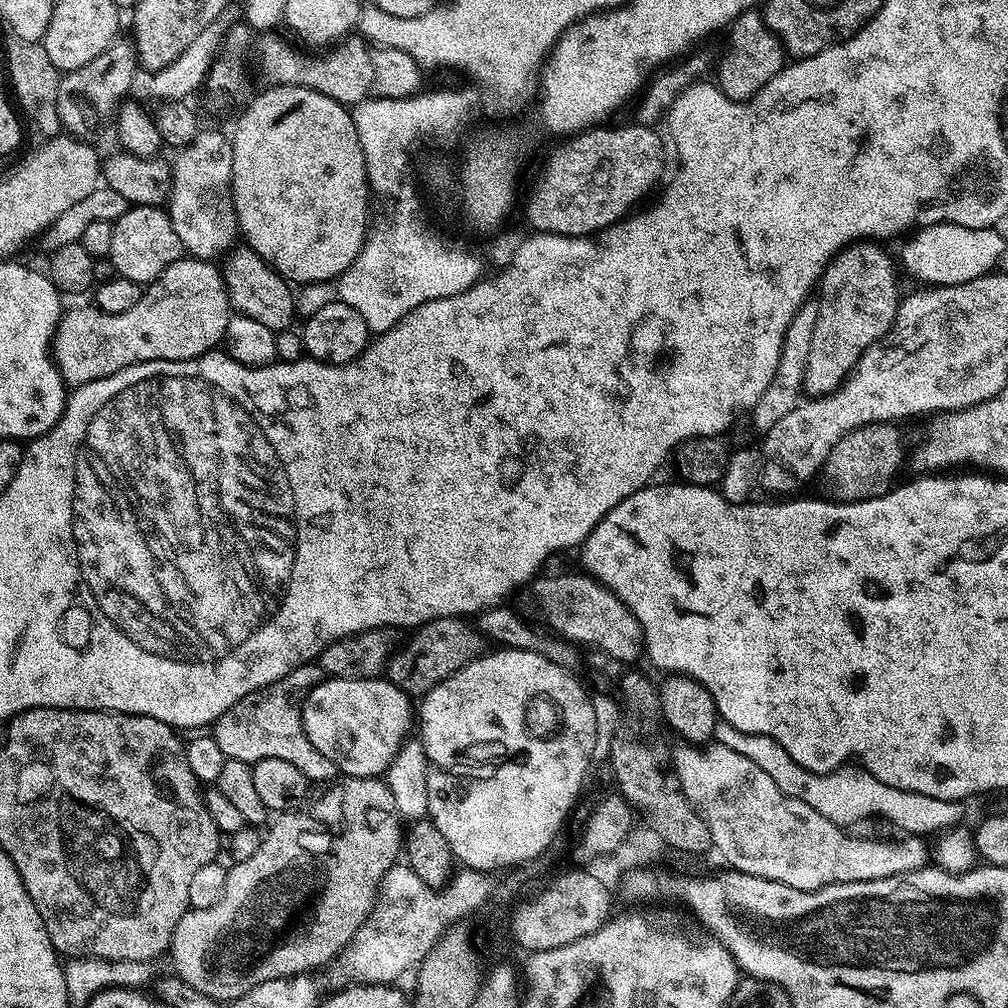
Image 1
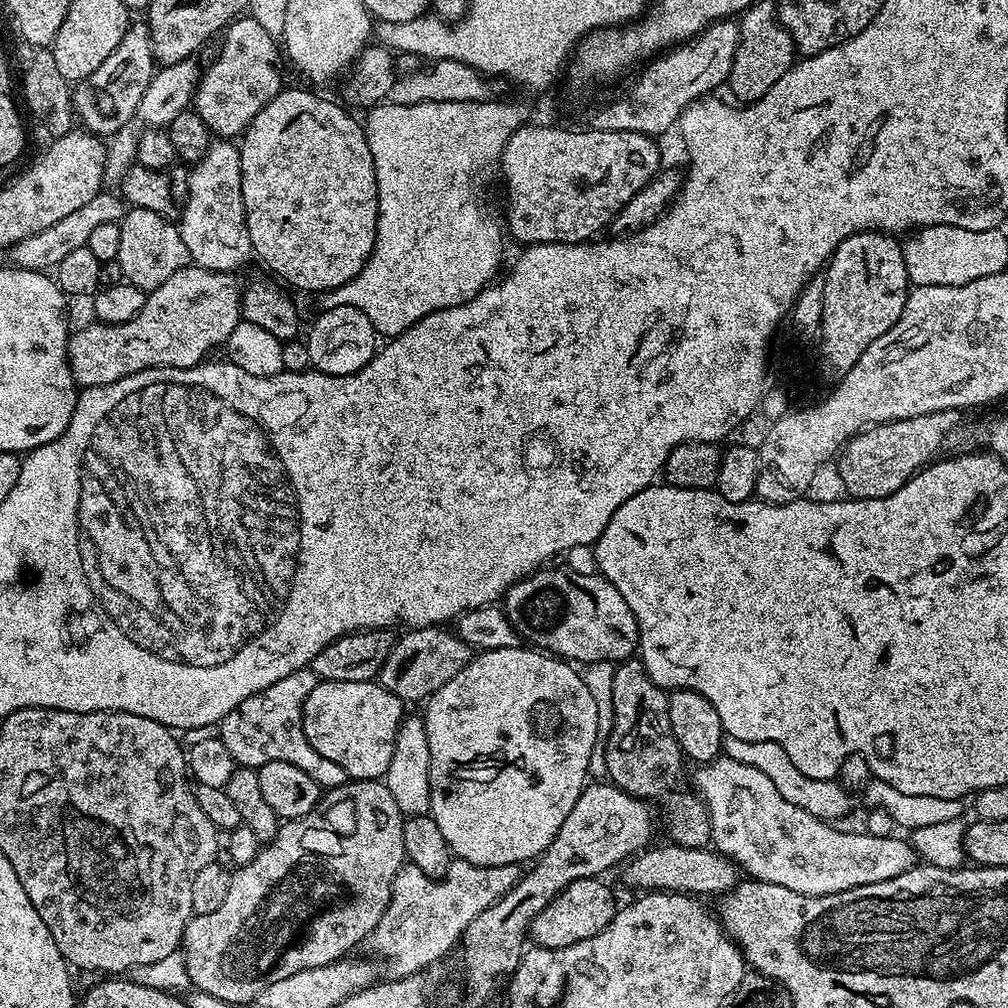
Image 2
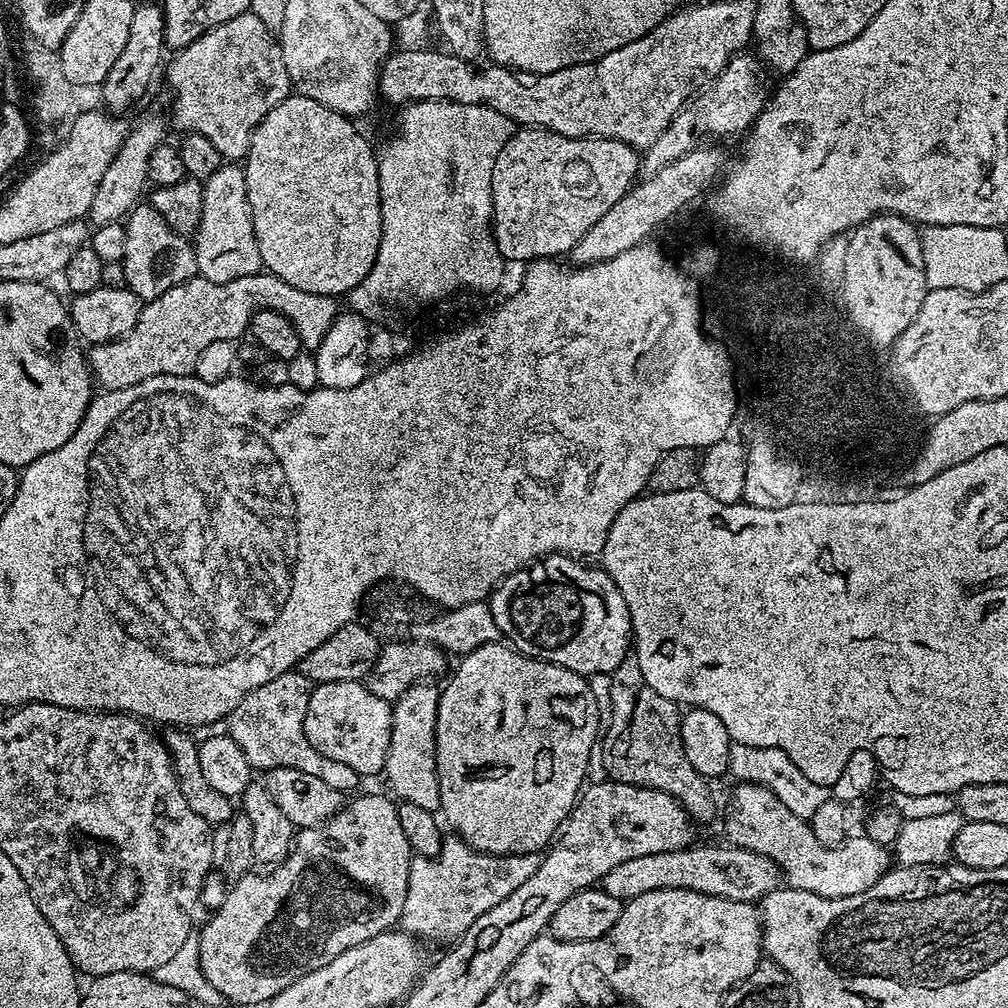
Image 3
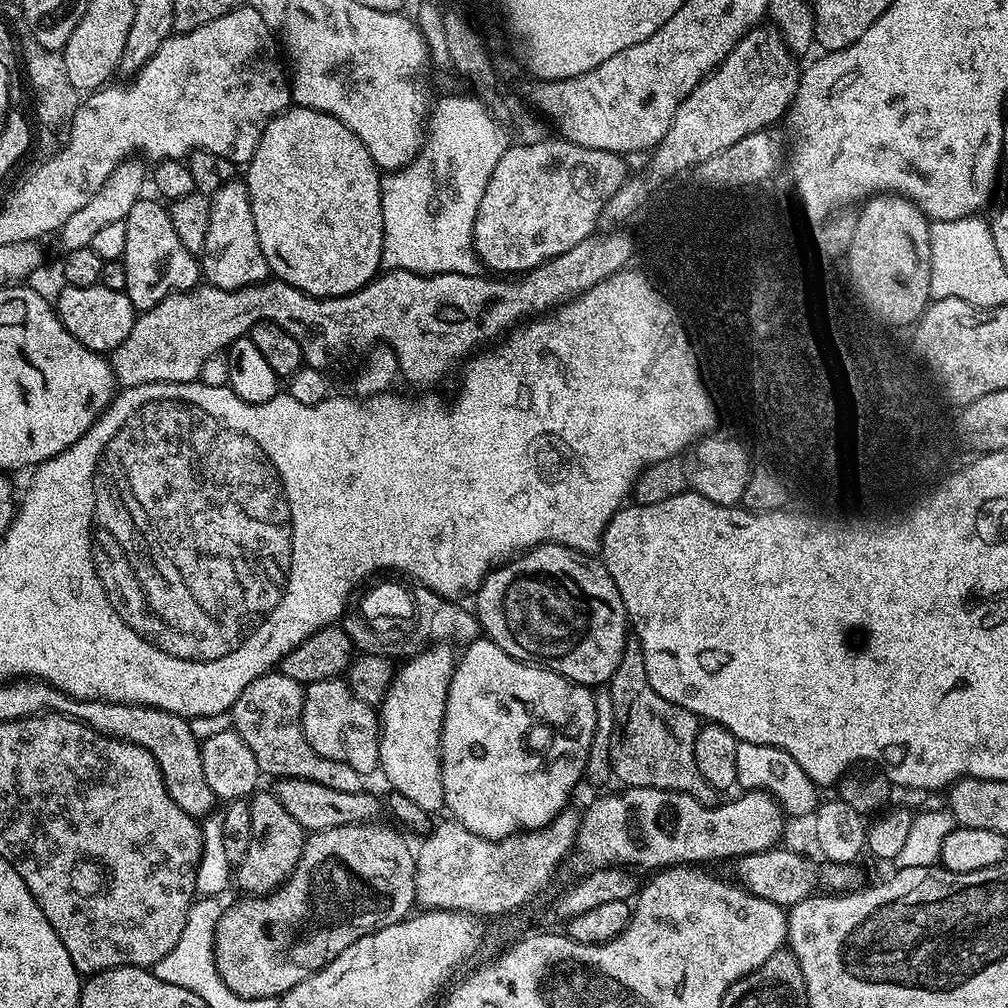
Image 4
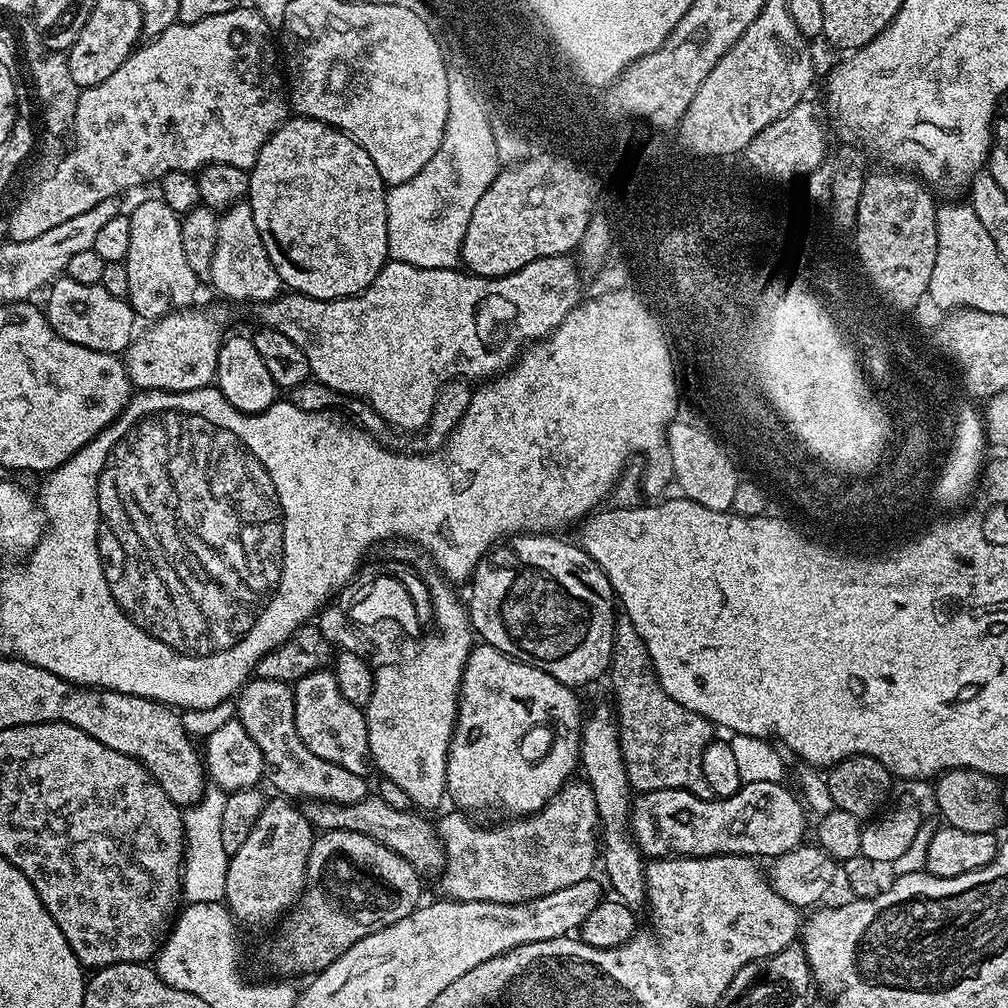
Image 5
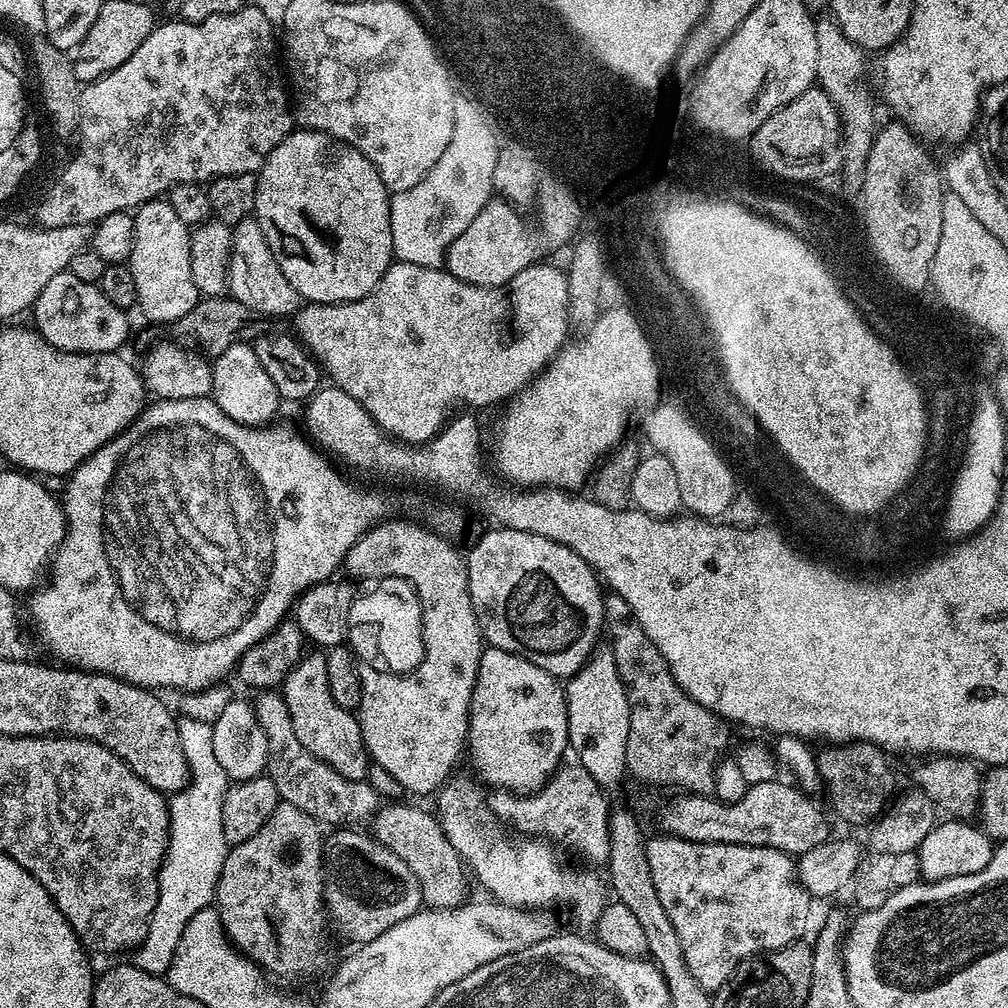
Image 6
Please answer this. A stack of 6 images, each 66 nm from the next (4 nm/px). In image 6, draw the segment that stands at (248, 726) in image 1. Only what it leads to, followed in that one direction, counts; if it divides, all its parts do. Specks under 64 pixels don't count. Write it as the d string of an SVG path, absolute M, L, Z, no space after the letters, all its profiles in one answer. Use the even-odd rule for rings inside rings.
M260 690L255 696L258 726L262 726L262 734L266 734L268 747L266 775L277 787L279 799L290 806L298 806L298 810L314 817L324 826L360 826L363 820L364 823L371 821L376 809L381 807L382 797L370 787L367 780L342 778L338 770L314 758L314 754L310 754L310 750L298 742L294 722L290 722L290 710L286 710L286 702L279 691Z

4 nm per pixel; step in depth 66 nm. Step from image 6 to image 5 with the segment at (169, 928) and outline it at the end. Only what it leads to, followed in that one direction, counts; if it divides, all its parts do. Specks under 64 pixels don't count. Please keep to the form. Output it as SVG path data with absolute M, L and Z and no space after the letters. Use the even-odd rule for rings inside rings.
M208 786L204 796L183 813L184 860L182 863L182 896L188 904L194 902L221 902L226 894L228 855L222 850L221 819L226 792L220 787Z

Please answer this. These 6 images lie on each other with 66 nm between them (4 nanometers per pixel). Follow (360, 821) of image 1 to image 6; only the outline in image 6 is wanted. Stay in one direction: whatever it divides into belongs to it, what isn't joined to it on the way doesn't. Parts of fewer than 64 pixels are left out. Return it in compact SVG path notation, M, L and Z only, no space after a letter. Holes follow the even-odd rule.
M336 830L324 841L324 902L326 905L326 916L329 921L336 923L336 928L348 940L353 940L353 945L359 946L378 938L390 926L402 922L407 916L413 916L415 912L421 911L422 901L420 899L420 887L418 878L386 846L382 846L371 835L363 836L360 830Z

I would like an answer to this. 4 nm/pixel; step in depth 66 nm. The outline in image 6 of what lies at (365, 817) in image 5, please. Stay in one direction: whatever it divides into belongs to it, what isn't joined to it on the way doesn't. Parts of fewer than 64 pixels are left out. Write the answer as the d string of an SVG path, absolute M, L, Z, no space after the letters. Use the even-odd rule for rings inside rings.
M388 802L376 809L370 821L371 835L379 844L386 846L418 878L420 899L428 908L457 908L469 899L466 865L450 846L450 838L442 830L439 819L424 808L415 808L405 802Z

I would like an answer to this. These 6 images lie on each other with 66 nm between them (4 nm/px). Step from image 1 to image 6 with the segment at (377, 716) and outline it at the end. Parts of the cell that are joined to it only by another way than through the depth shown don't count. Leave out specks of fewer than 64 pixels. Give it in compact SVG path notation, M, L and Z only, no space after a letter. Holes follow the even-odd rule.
M320 650L312 651L314 652L301 655L294 670L286 674L282 685L286 710L290 710L290 722L294 722L294 734L298 734L298 742L302 742L302 746L306 746L306 750L310 750L314 758L338 770L342 778L367 780L370 757L359 719L349 709L334 702L334 694L330 694L330 682L326 674L326 655Z

